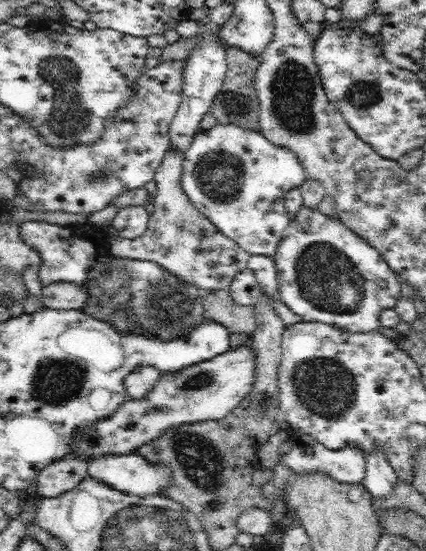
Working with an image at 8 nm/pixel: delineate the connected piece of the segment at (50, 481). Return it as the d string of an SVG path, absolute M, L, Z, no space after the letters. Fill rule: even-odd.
M69 454L49 464L37 475L37 493L41 497L57 497L74 490L88 475L88 462Z

